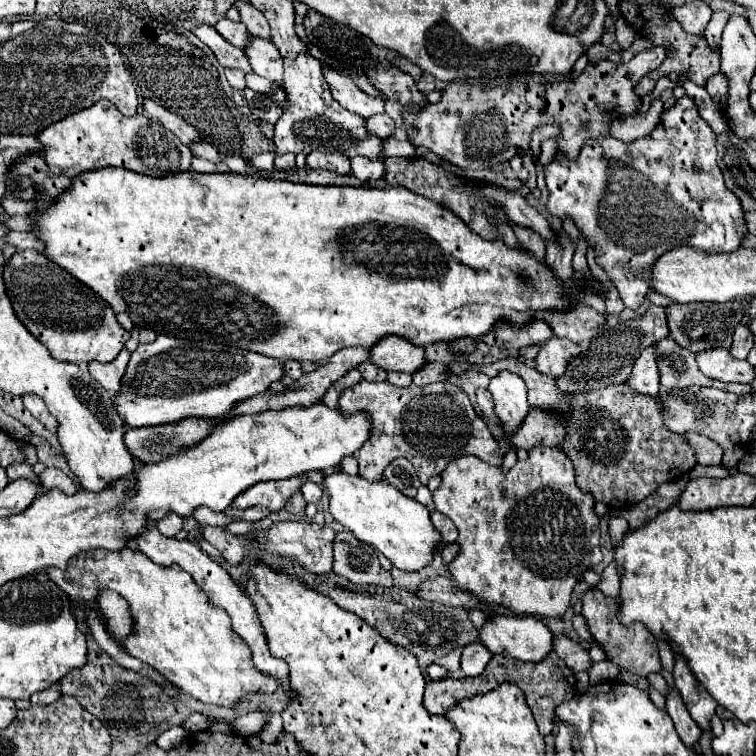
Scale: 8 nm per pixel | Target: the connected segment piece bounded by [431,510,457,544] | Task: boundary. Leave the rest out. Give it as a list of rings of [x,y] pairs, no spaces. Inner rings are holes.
[[[433,510],[431,512],[431,522],[443,534],[443,544],[453,544],[457,540],[457,526],[447,516]]]

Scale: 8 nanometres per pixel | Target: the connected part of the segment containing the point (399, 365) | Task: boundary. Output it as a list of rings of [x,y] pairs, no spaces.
[[[389,336],[371,348],[371,362],[383,370],[413,374],[427,364],[425,350],[405,342],[405,338]]]

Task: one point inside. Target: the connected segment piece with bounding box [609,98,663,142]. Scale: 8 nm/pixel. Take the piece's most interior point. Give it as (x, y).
(640, 125)

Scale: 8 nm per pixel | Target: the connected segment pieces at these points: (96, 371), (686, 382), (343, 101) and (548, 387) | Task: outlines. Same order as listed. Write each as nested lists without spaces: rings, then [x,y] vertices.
[[[121,350],[121,354],[109,364],[89,362],[89,372],[105,390],[109,390],[111,394],[119,394],[121,392],[121,378],[125,374],[129,356],[131,356],[129,350]]]
[[[665,338],[655,344],[659,354],[659,372],[661,372],[661,386],[665,390],[671,388],[689,388],[689,386],[711,386],[725,392],[733,392],[737,396],[749,394],[751,384],[723,384],[717,380],[707,378],[701,374],[695,362],[695,354],[677,346],[673,338]]]
[[[323,66],[323,76],[325,76],[325,82],[329,84],[331,88],[331,94],[333,98],[347,110],[359,114],[359,116],[373,116],[373,114],[381,114],[385,112],[385,102],[383,98],[377,98],[377,96],[369,96],[365,92],[361,92],[353,80],[345,74],[341,74],[339,70],[335,70],[333,66]]]
[[[503,358],[471,370],[485,372],[491,378],[503,370],[513,372],[527,384],[531,408],[557,412],[561,414],[561,420],[565,412],[567,428],[561,450],[575,466],[577,486],[591,492],[597,502],[603,502],[613,510],[623,510],[641,502],[663,482],[677,480],[697,464],[695,450],[689,446],[687,438],[671,432],[663,424],[661,402],[657,402],[655,396],[645,398],[625,384],[567,394],[557,388],[553,378],[525,366],[519,358]]]

